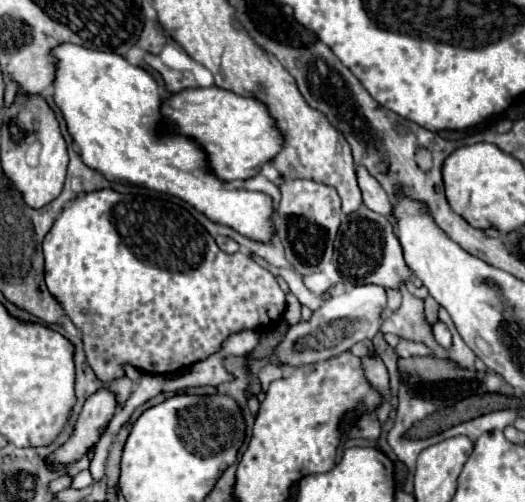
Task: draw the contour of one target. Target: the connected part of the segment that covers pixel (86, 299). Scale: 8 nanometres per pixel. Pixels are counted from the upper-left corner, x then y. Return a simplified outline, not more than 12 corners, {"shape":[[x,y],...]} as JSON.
{"shape":[[98,190],[44,238],[104,382],[186,370],[286,294],[180,204]]}

